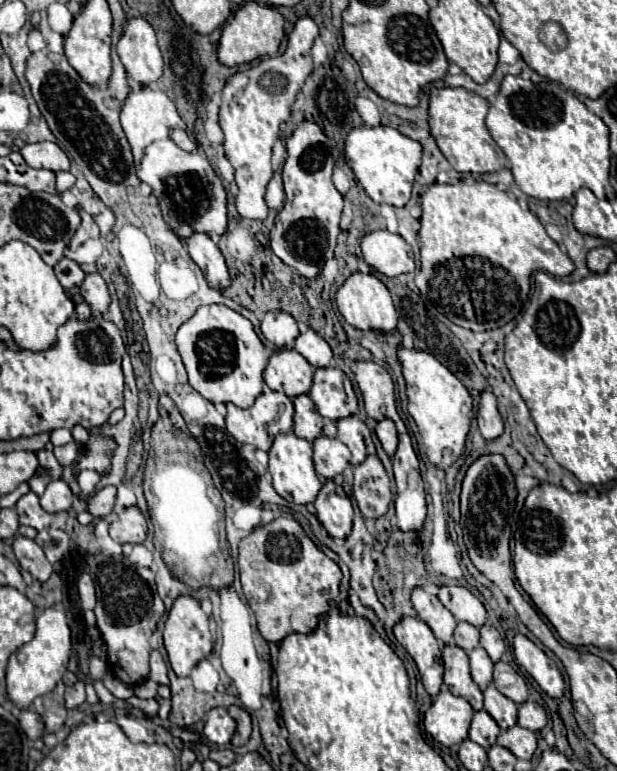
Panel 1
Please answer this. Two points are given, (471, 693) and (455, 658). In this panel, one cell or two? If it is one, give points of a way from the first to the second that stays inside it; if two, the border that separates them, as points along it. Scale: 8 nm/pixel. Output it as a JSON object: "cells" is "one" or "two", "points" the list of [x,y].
{"cells":"one","points":[[463,677]]}

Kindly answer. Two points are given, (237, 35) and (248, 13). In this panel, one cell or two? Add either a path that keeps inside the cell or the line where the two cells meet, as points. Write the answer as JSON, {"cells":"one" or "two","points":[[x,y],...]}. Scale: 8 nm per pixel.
{"cells":"one","points":[[249,27]]}

